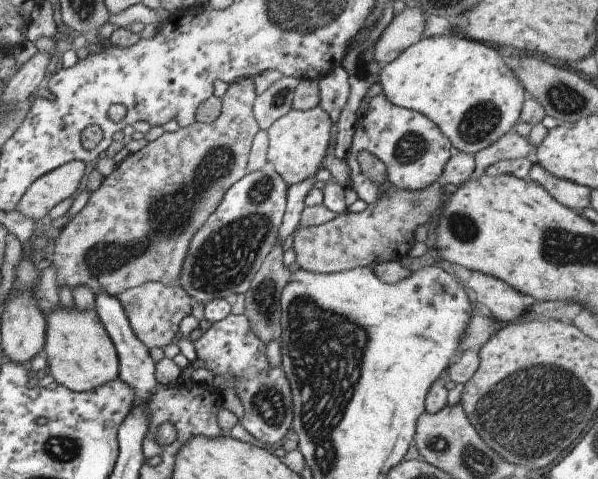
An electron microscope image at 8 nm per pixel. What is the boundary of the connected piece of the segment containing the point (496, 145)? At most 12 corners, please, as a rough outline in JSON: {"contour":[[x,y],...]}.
{"contour":[[505,133],[473,155],[469,180],[483,176],[490,164],[526,157],[526,137]]}

